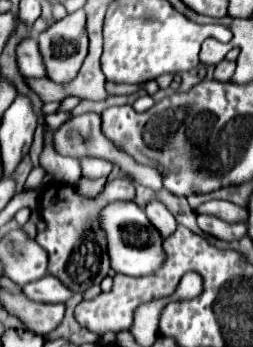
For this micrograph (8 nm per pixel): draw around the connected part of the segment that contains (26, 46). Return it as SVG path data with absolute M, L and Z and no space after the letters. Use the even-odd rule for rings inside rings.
M26 38L18 46L16 54L18 54L18 68L26 78L48 78L36 38Z

